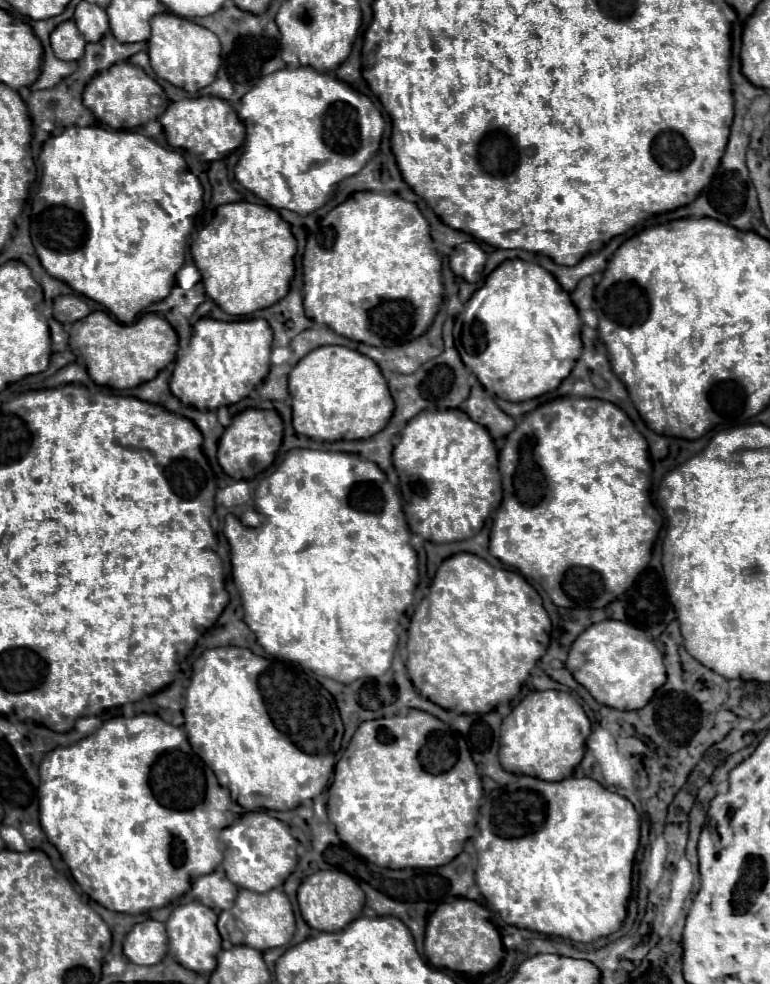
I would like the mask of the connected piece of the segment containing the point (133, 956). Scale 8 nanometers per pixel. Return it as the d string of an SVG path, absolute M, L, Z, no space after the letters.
M142 921L124 939L124 955L136 965L156 965L166 955L166 927L160 921Z

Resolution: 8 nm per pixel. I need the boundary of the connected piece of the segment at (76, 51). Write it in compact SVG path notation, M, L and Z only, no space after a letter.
M64 21L60 23L52 35L50 35L50 43L54 49L54 55L58 59L64 61L76 61L84 55L84 37L82 33L78 33L78 27L74 25L74 21Z

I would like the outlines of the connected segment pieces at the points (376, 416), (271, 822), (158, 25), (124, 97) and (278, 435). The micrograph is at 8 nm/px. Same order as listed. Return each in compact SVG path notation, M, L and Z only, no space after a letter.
M324 345L308 353L298 365L290 371L288 391L292 397L292 415L294 429L300 435L306 435L316 441L340 441L340 439L368 439L384 429L386 421L394 411L394 401L390 397L386 379L382 377L378 365L366 355L352 351L348 347Z
M252 811L244 813L242 821L236 825L230 825L222 829L220 841L224 847L224 871L226 877L244 889L266 893L274 887L280 887L284 879L294 871L296 867L296 839L290 835L288 825L282 821L266 815L264 811Z
M162 13L150 21L152 37L148 39L148 56L154 73L168 83L196 93L198 89L210 85L220 67L220 41L218 37L188 19L176 17L172 13Z
M116 63L108 71L98 73L84 89L84 105L98 121L112 129L134 129L163 113L168 100L164 91L140 67L130 63Z
M248 409L242 415L234 417L232 425L226 427L218 443L218 463L226 475L232 479L254 479L264 473L282 443L282 419L274 411Z

